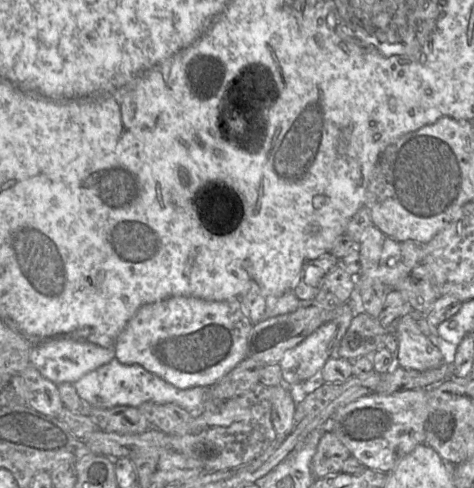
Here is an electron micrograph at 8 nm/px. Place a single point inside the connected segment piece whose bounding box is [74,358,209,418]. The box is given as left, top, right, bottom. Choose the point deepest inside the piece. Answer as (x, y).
(113, 384)

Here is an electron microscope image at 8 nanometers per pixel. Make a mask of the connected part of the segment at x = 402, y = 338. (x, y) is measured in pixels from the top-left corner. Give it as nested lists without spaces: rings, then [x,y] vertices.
[[[404,315],[396,321],[398,351],[393,353],[397,366],[417,371],[437,368],[444,356],[432,341],[420,332],[417,321]]]

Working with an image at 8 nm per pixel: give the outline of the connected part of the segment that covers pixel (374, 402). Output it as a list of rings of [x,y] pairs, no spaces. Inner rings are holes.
[[[420,388],[389,395],[364,395],[339,407],[319,429],[333,432],[366,468],[391,472],[416,446],[425,443],[425,421],[428,414],[427,391]]]

